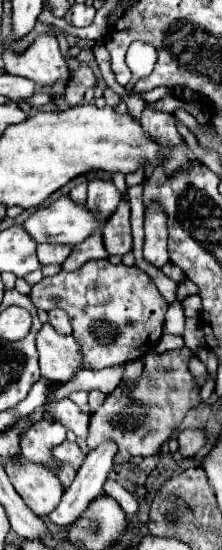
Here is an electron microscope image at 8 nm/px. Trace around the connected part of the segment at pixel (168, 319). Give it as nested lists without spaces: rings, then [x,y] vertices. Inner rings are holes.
[[[171,302],[165,316],[165,332],[167,334],[183,334],[183,324],[185,324],[185,314],[181,302]]]

